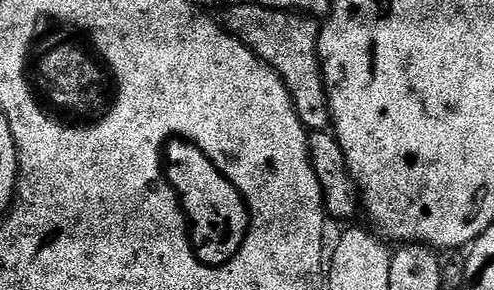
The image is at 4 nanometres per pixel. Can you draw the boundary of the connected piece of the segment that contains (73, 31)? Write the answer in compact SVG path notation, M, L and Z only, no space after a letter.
M60 17L45 20L30 33L26 45L31 60L22 69L31 86L31 102L39 106L39 114L47 122L55 122L62 129L92 130L111 119L116 107L120 107L123 74L100 50L100 43L85 27Z

